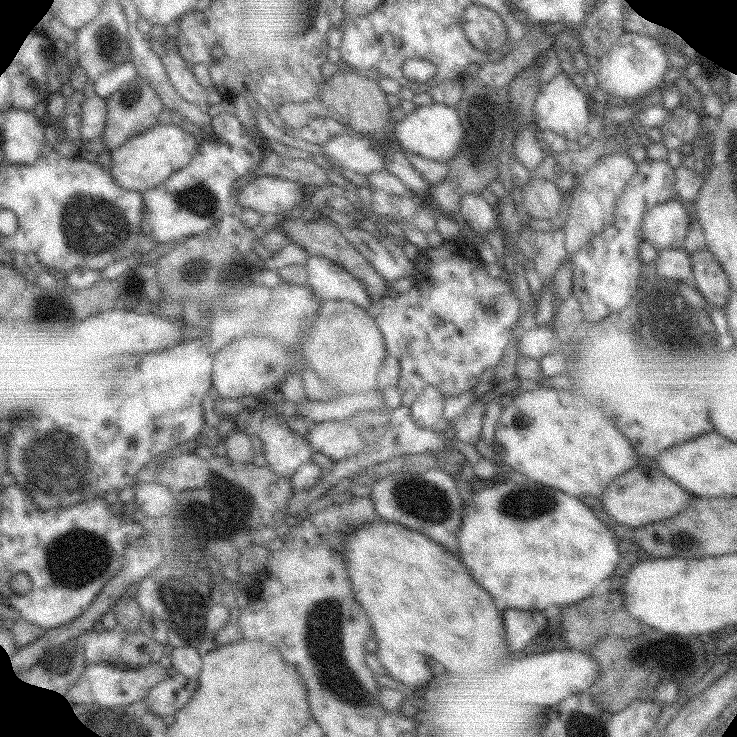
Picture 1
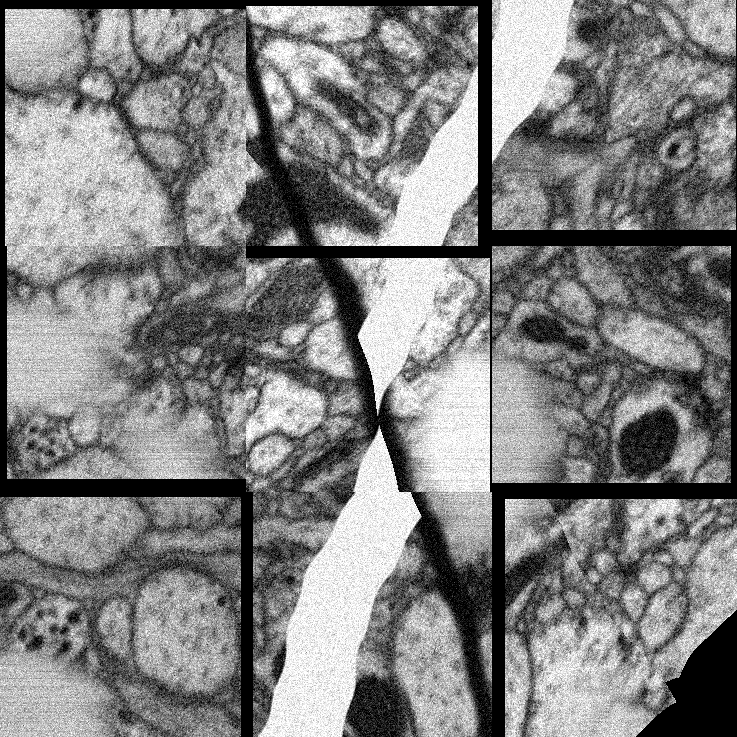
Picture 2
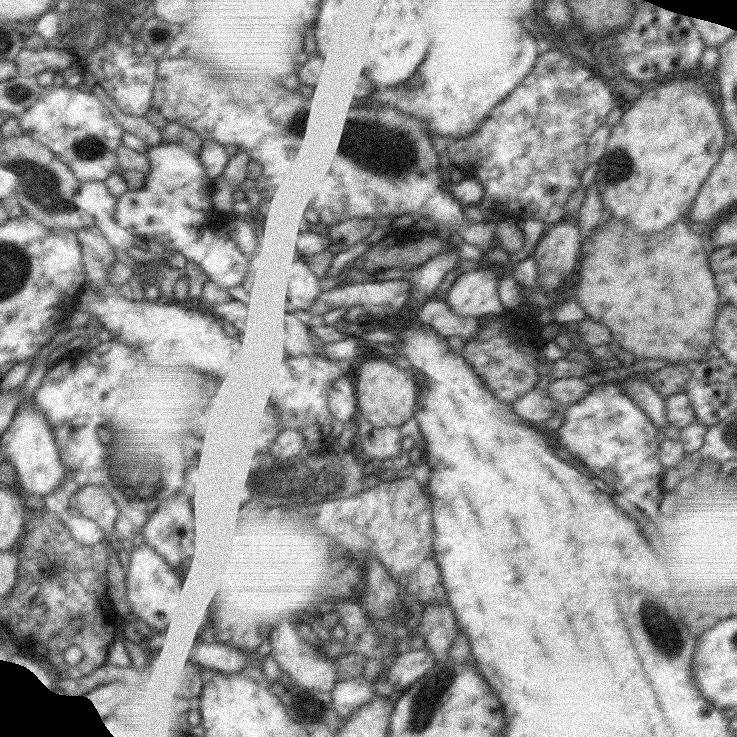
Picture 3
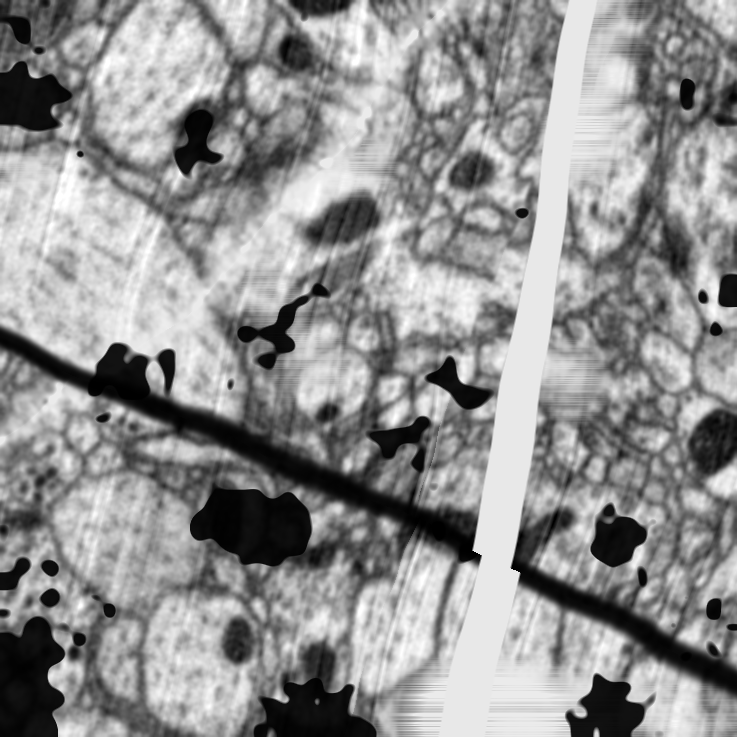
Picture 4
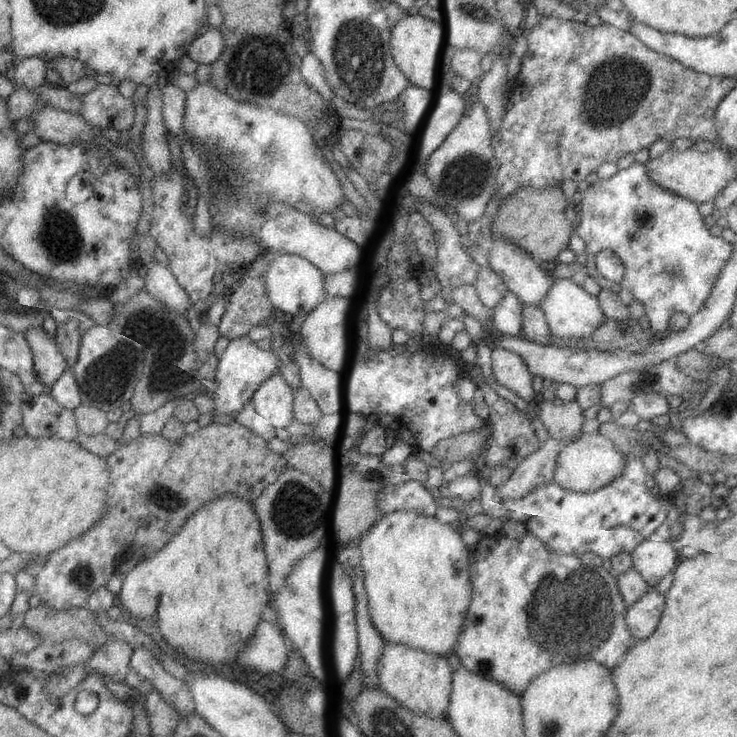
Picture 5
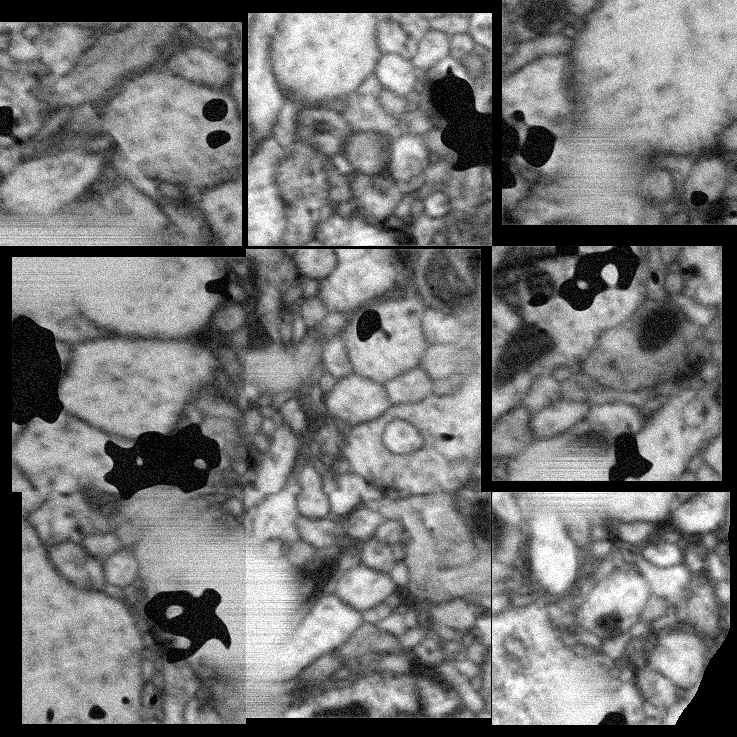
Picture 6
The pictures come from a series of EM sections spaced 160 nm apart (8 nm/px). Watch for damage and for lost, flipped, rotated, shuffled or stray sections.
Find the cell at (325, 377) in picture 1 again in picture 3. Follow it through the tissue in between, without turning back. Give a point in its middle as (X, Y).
(386, 393)

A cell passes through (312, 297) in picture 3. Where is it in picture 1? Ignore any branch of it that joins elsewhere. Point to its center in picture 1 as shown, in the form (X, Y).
(330, 281)

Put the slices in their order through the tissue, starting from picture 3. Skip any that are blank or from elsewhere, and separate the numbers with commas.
3, 4, 2, 6, 5, 1

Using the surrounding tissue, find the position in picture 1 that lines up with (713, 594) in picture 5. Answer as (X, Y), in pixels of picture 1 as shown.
(736, 192)

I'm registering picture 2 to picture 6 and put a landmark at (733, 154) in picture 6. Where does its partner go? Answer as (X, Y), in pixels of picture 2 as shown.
(100, 88)

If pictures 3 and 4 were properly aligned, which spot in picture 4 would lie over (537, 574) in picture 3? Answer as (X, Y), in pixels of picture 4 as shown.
(117, 304)

